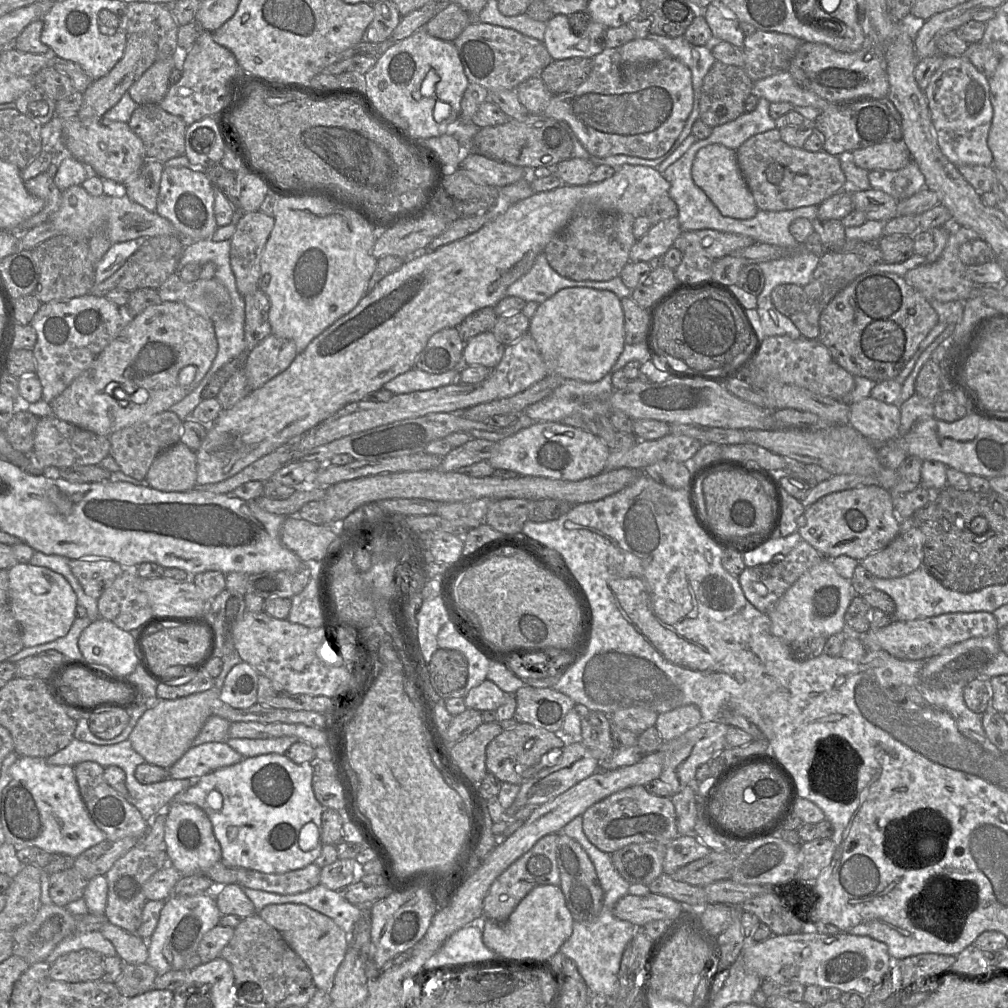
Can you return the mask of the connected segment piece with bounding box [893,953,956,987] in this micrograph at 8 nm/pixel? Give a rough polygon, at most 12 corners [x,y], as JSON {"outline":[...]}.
{"outline":[[926,953],[899,963],[902,987],[952,971],[956,957]]}

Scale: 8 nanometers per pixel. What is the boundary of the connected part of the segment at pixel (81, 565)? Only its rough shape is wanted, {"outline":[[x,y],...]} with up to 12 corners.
{"outline":[[72,559],[69,566],[95,599],[126,569],[109,559]]}

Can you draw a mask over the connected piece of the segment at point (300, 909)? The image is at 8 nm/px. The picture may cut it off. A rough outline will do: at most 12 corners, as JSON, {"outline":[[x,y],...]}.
{"outline":[[303,904],[258,915],[330,993],[349,947],[331,918]]}

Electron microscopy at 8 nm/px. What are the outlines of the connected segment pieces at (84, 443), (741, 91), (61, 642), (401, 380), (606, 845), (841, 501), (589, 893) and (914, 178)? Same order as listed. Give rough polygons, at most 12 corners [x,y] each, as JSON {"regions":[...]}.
{"regions":[[[40,418],[31,453],[43,468],[98,465],[110,438]],[[716,61],[703,80],[701,121],[738,118],[753,84],[743,68]],[[76,617],[64,637],[28,648],[9,657],[21,659],[56,650],[68,659],[84,660],[78,646],[83,630],[92,621]],[[414,367],[385,383],[394,395],[458,383],[459,370],[430,374]],[[623,789],[582,815],[608,854],[679,836],[671,798]],[[860,486],[805,508],[797,533],[861,561],[901,532],[889,491]],[[559,834],[560,888],[572,918],[595,920],[604,897],[576,840]],[[914,161],[869,171],[871,188],[898,201],[926,187]]]}

